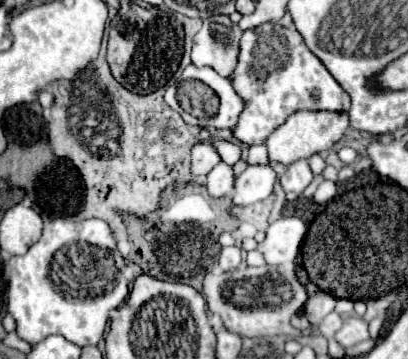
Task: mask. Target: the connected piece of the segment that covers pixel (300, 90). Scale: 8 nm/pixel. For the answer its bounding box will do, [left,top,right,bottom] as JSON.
[233,24,351,144]

